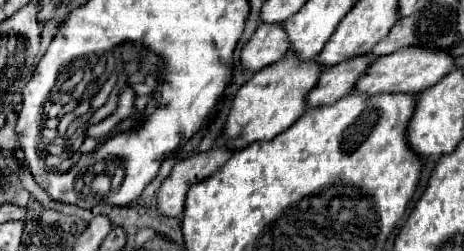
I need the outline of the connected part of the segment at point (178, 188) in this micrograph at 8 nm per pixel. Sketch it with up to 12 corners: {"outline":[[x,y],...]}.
{"outline":[[216,146],[178,162],[158,190],[156,210],[182,216],[188,188],[212,176],[232,150]]}

